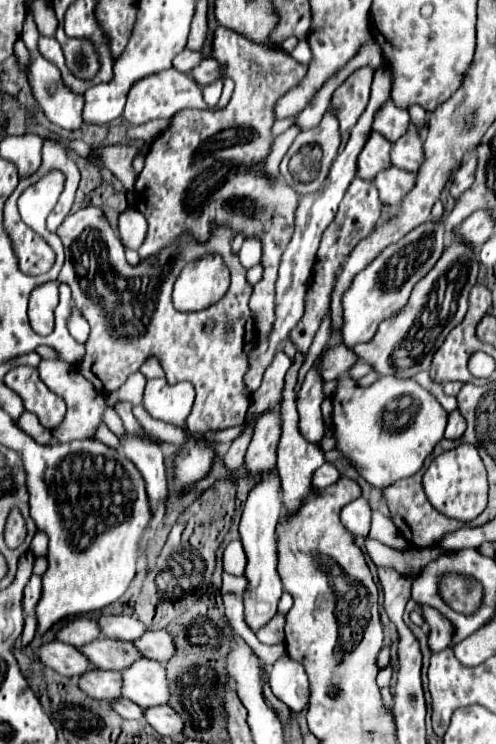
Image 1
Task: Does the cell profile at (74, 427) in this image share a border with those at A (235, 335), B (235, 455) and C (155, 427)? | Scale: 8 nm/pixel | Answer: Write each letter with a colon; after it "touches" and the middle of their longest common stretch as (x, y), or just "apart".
A: touches (89, 381)
B: apart
C: apart

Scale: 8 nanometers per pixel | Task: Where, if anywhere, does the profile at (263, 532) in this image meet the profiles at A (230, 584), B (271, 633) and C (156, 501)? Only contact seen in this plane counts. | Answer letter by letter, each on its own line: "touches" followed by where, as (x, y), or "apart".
A: touches (247, 584)
B: touches (266, 623)
C: apart

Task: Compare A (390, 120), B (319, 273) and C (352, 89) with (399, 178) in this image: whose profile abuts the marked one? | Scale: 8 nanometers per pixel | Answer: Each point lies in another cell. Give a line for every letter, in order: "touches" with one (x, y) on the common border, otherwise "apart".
A: apart
B: touches (378, 195)
C: apart

